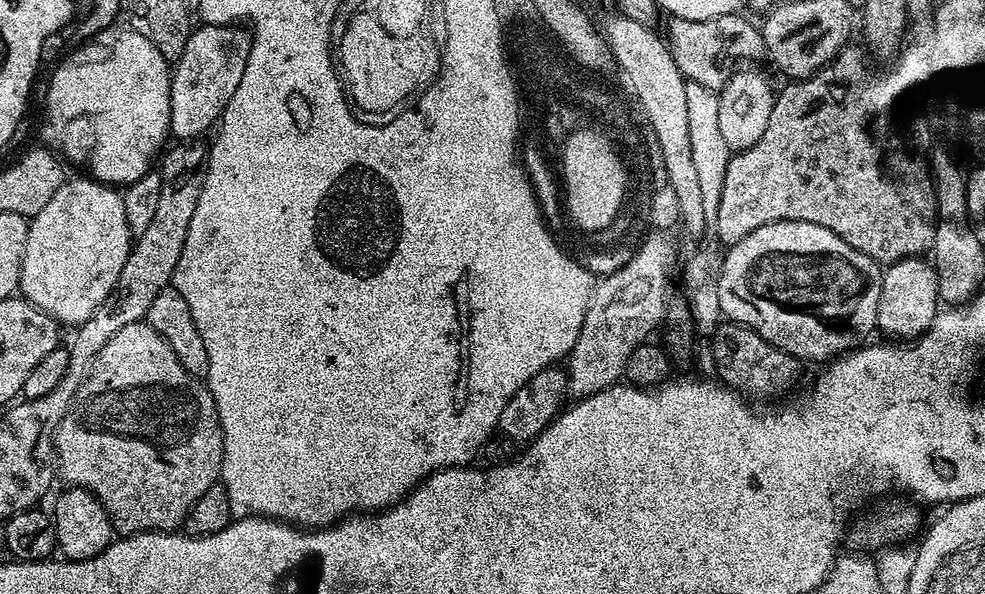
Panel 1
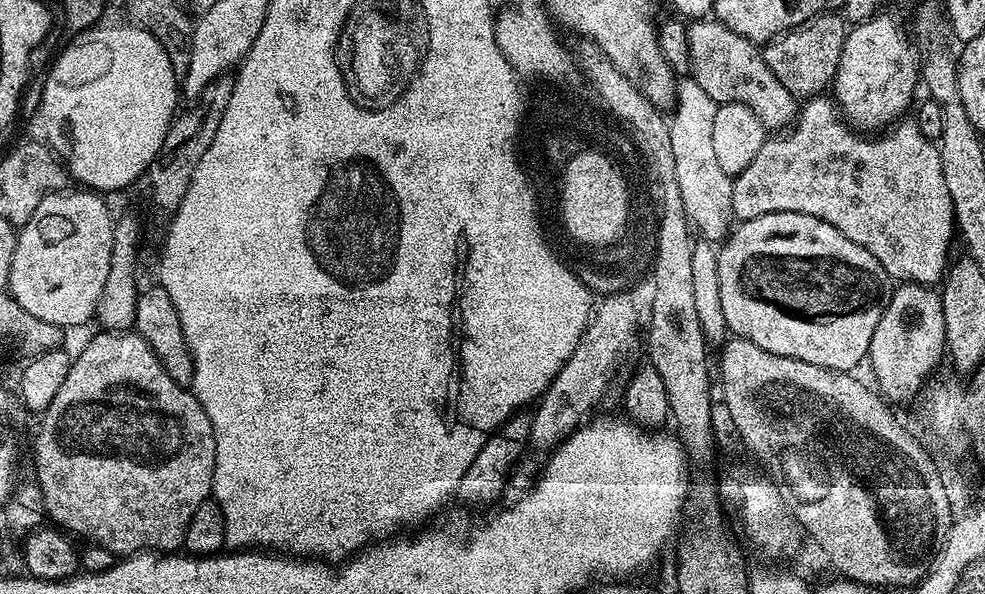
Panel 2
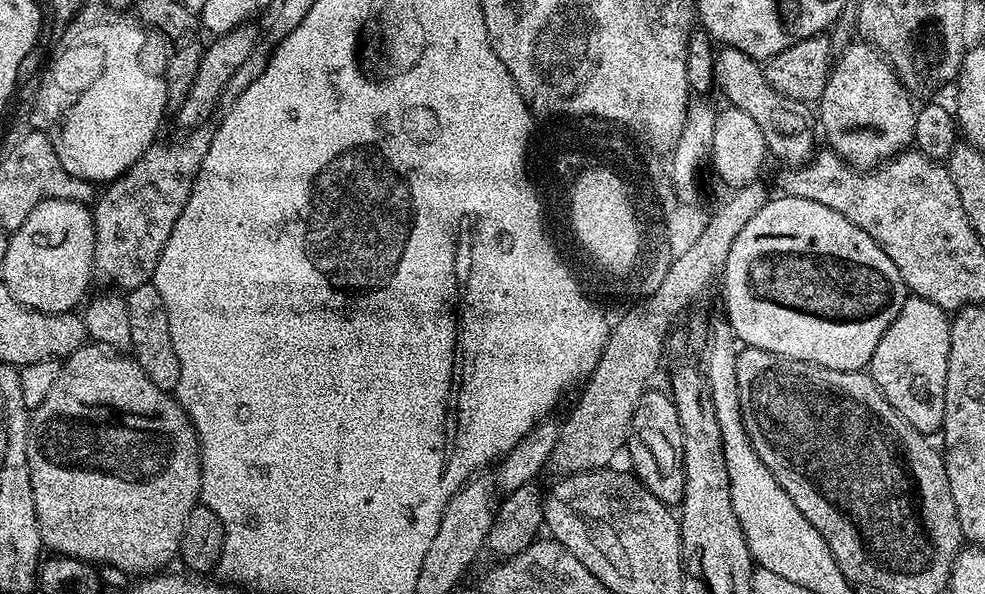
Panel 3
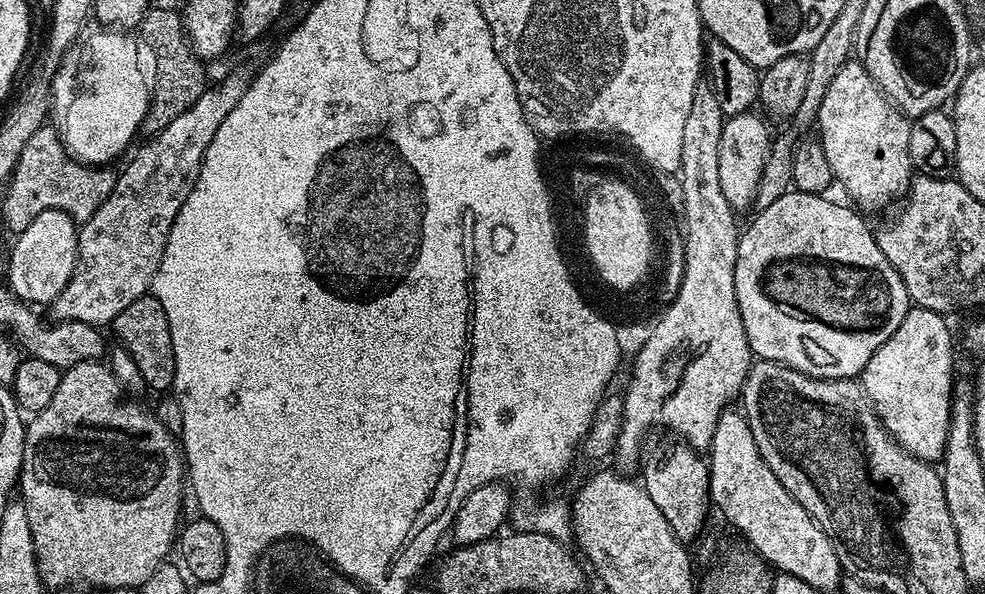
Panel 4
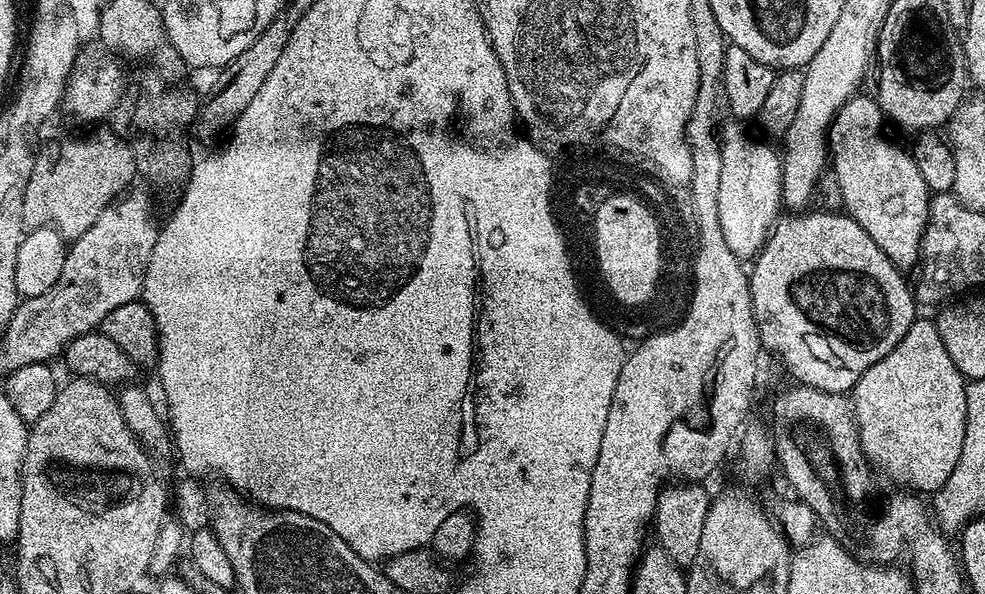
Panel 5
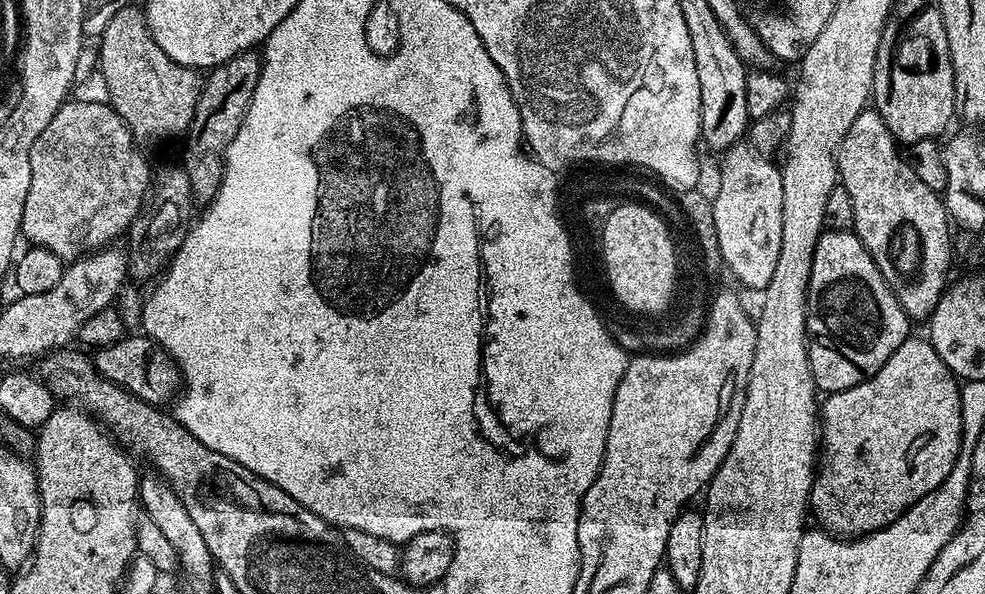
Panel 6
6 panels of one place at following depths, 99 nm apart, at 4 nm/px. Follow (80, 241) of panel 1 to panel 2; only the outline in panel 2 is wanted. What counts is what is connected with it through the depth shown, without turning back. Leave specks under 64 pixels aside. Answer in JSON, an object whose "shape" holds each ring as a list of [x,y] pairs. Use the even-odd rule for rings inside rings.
{"shape":[[[92,190],[72,191],[52,192],[42,198],[38,210],[19,229],[7,287],[26,314],[62,330],[95,317],[114,242],[114,216],[108,213],[107,199]]]}

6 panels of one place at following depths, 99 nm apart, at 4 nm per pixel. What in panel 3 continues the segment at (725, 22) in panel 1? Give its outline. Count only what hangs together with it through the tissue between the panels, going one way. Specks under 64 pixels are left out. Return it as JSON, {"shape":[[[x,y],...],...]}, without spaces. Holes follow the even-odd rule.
{"shape":[[[721,47],[714,62],[714,78],[715,87],[718,92],[720,88],[721,94],[728,99],[727,103],[754,118],[773,157],[776,155],[784,166],[799,166],[812,159],[818,148],[818,120],[813,109],[794,98],[786,98],[786,94],[778,94],[778,90],[766,82],[764,69],[757,61],[751,60],[737,48]]]}

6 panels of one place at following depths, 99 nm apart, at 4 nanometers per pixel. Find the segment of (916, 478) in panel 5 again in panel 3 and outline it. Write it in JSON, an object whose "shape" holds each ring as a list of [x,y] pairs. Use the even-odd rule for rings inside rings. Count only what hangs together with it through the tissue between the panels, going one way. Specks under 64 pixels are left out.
{"shape":[[[909,295],[898,318],[878,338],[870,375],[894,410],[910,426],[925,434],[939,433],[946,410],[946,362],[950,362],[949,313],[921,296]]]}

